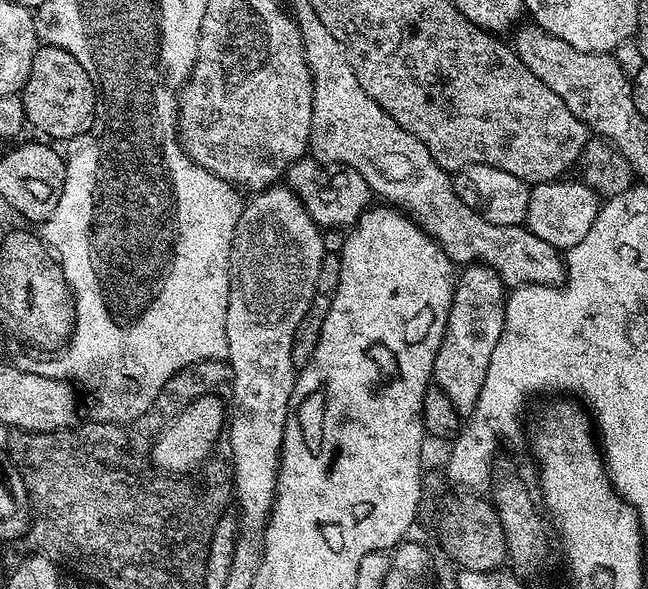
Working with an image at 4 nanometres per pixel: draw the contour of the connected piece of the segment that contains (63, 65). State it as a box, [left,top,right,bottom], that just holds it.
[19,44,98,142]

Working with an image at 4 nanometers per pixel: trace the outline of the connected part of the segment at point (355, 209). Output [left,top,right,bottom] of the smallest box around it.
[284,157,374,230]

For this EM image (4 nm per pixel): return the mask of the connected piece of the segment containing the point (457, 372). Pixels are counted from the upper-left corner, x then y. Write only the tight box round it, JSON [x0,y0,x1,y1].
[432,262,506,418]

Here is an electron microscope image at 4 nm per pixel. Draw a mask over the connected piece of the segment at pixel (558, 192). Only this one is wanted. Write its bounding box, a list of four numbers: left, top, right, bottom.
[526,178,602,250]

